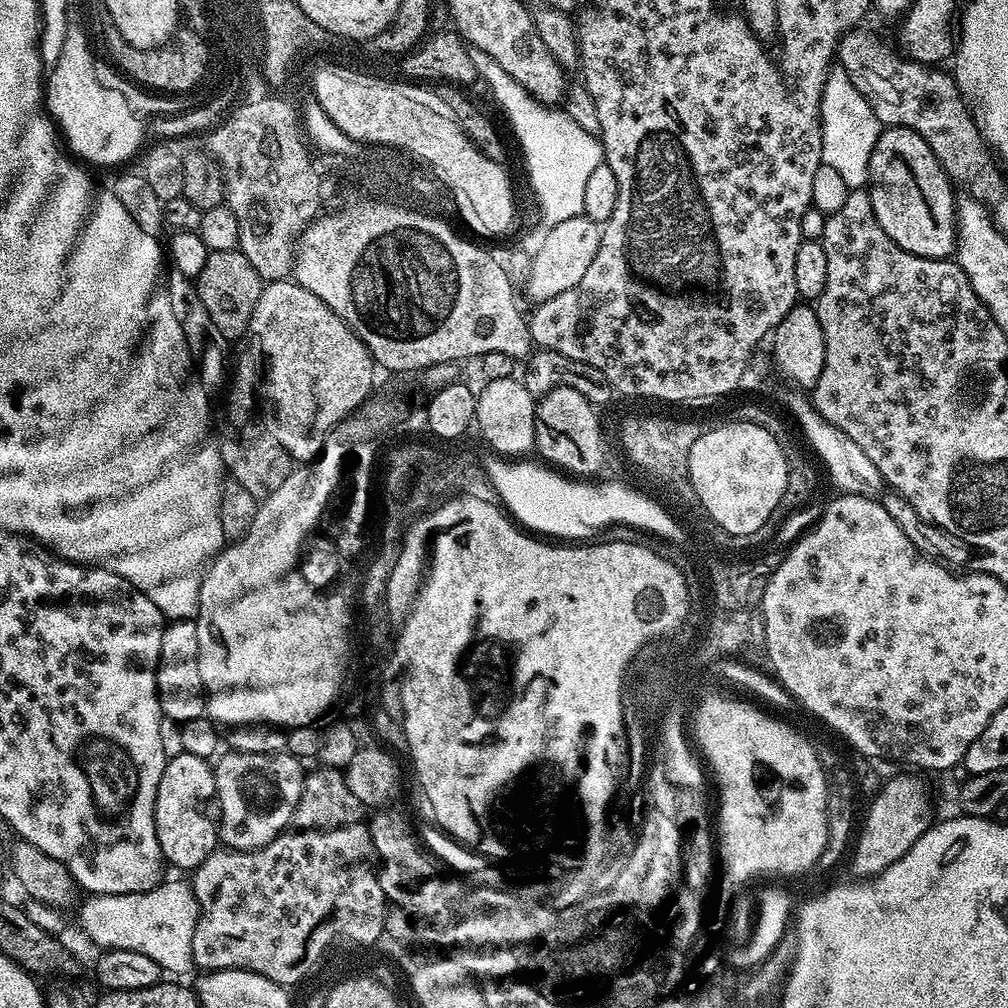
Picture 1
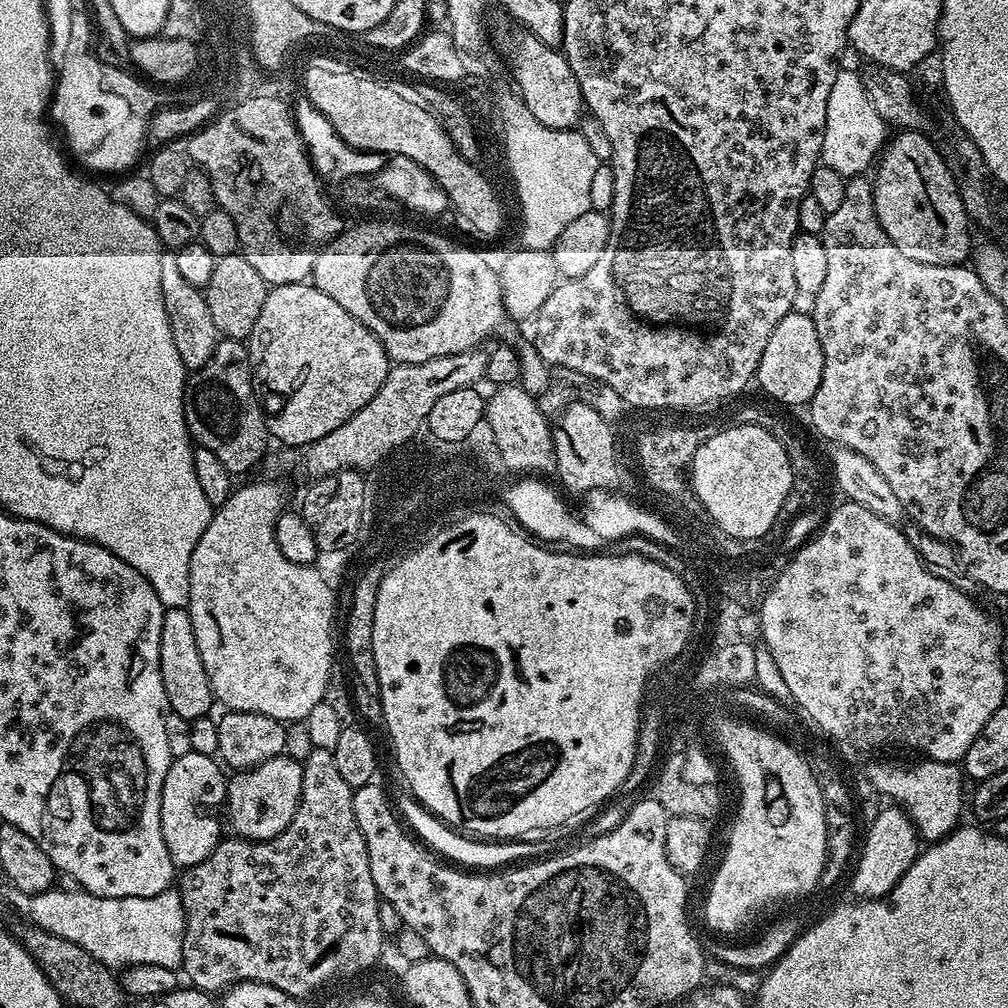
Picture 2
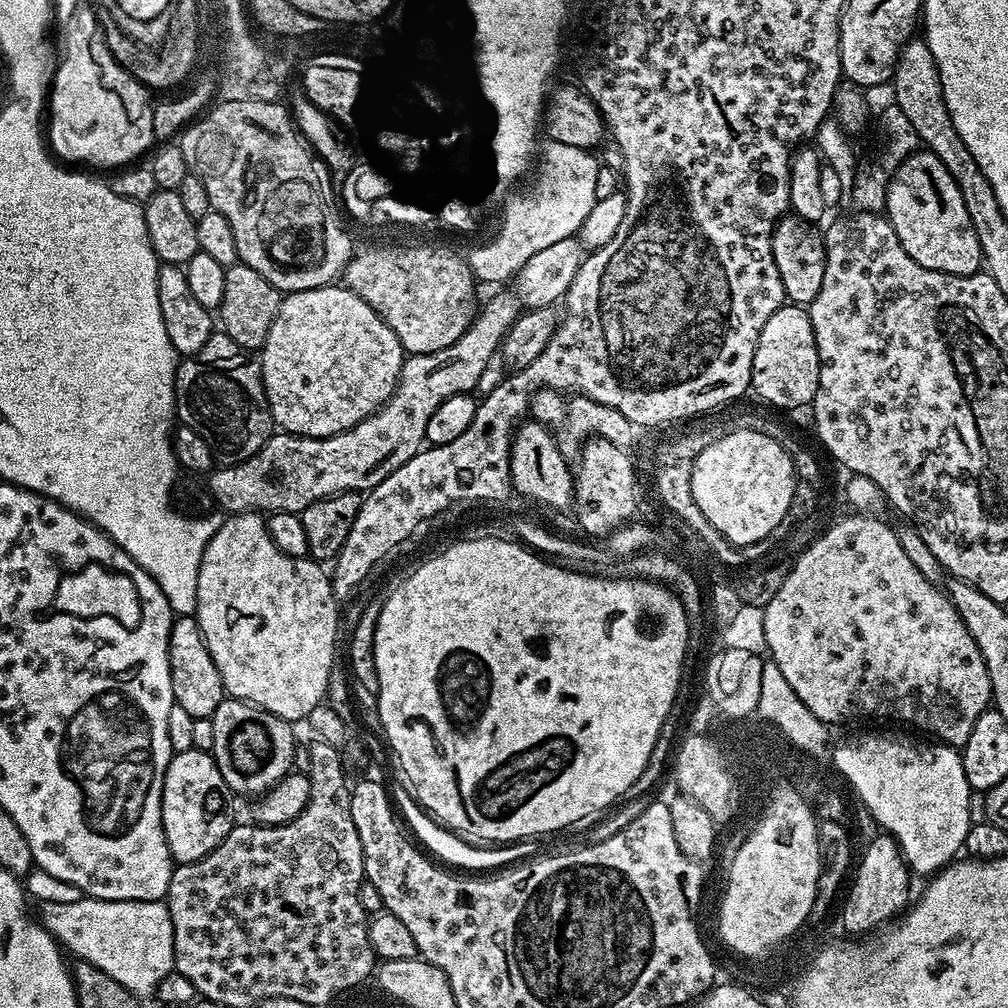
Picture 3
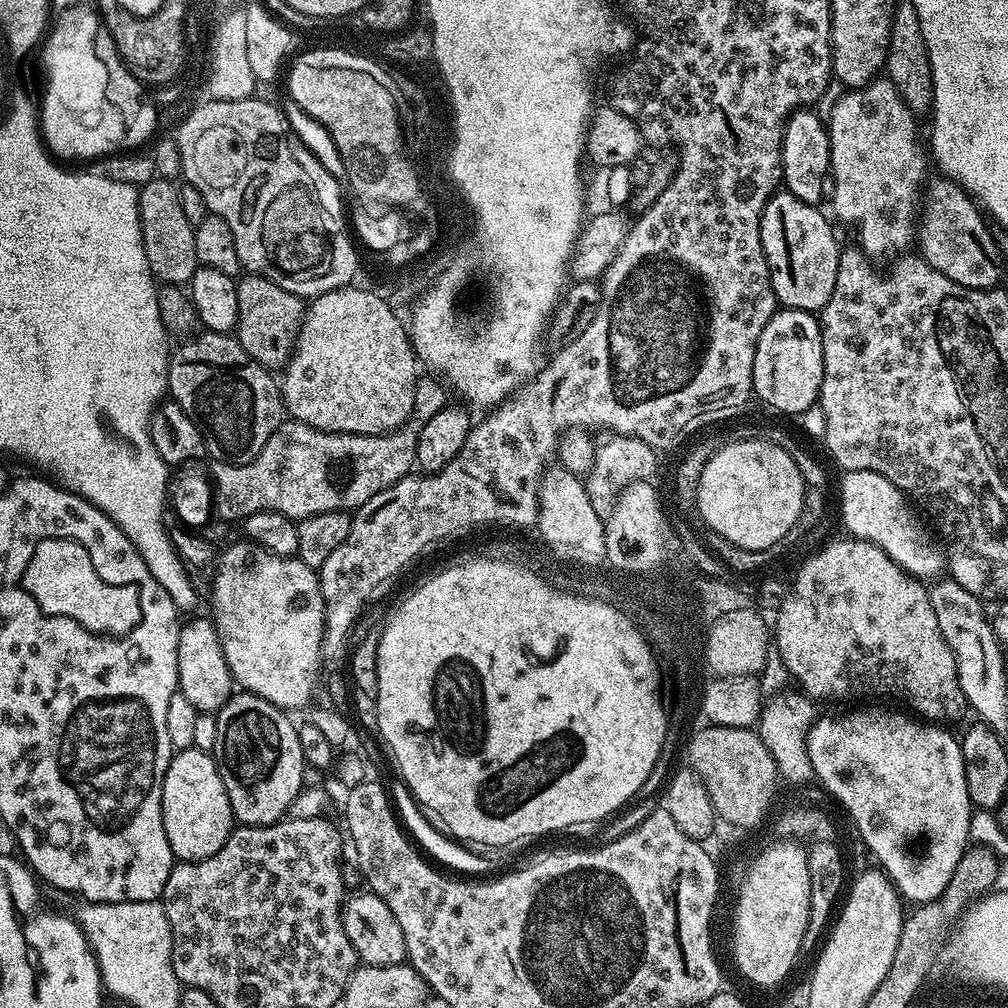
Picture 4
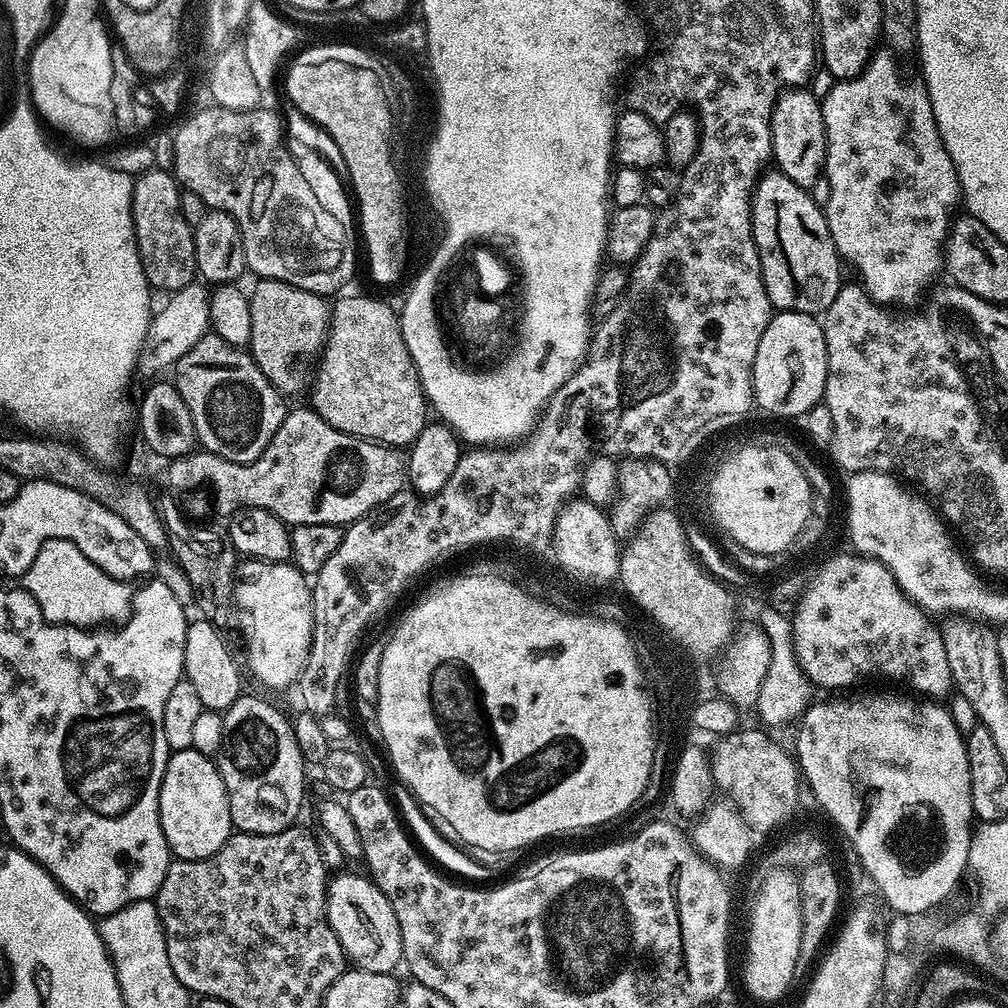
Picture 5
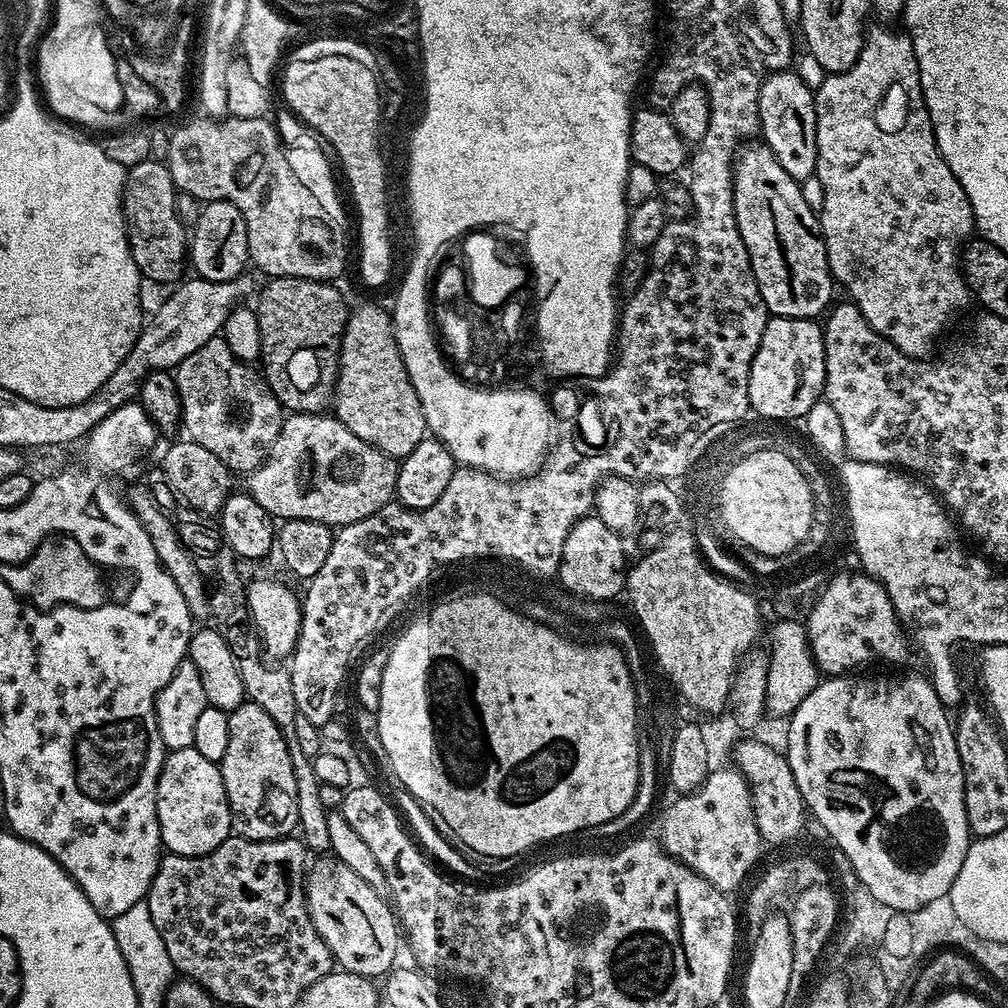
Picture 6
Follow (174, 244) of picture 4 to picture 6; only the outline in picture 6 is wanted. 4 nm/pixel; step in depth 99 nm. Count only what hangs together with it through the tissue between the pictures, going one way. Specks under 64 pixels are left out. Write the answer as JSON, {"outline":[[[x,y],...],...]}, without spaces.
{"outline":[[[149,158],[127,169],[124,178],[124,228],[128,231],[130,254],[145,281],[172,286],[185,275],[184,268],[186,272],[190,260],[190,236],[176,213],[177,193],[176,183],[163,160]]]}

